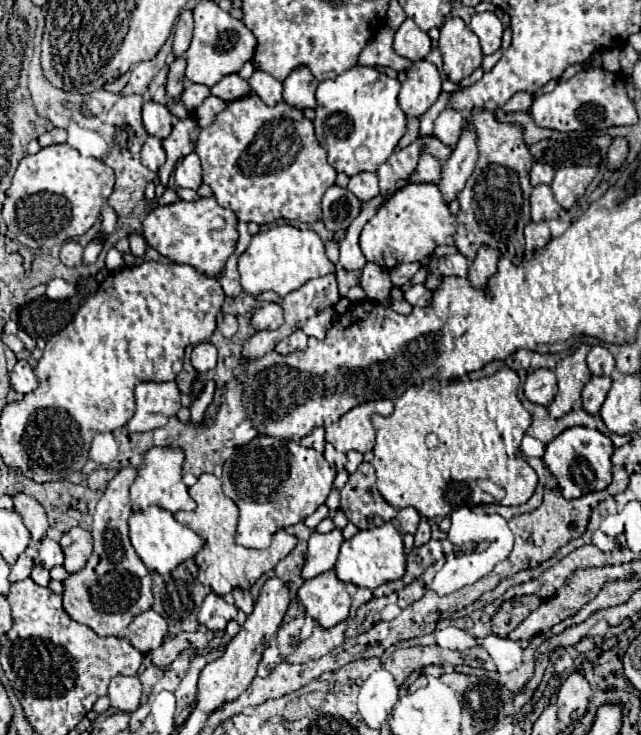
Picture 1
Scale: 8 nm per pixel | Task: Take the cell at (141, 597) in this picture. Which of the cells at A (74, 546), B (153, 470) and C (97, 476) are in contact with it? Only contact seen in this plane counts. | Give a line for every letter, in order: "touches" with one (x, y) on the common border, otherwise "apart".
A: touches (88, 558)
B: touches (129, 487)
C: touches (107, 483)

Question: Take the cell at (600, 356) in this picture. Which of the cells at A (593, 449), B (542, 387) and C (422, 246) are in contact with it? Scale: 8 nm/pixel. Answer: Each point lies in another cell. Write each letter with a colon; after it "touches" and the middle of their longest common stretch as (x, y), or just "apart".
A: apart
B: apart
C: apart

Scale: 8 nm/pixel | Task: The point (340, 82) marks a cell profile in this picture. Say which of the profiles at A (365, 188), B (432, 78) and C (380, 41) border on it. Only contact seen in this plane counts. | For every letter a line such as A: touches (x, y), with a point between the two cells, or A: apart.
A: touches (362, 172)
B: touches (399, 103)
C: touches (366, 66)

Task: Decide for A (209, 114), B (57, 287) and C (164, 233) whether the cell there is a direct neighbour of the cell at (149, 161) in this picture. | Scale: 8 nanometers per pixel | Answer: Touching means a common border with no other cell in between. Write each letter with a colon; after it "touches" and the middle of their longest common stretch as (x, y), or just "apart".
A: apart
B: apart
C: apart

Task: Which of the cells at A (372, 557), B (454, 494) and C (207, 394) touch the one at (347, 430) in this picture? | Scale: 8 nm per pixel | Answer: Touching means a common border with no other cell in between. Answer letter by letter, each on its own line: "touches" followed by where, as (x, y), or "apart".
A: apart
B: touches (373, 425)
C: apart

